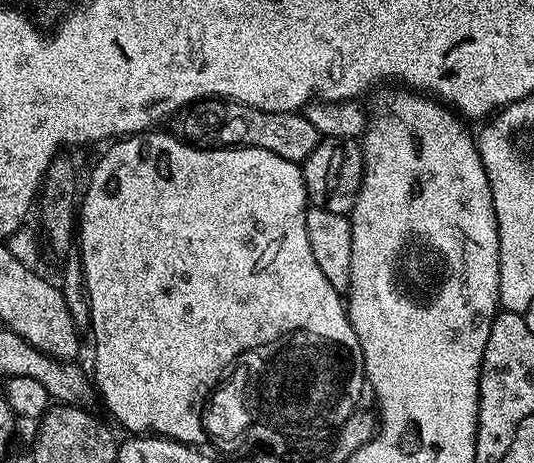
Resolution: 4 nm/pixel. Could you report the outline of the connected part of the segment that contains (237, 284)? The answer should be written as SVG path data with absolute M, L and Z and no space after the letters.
M139 133L129 137L123 137L110 147L102 155L102 160L94 167L90 175L90 184L85 184L84 194L80 199L80 214L76 219L76 243L80 248L82 257L82 272L86 278L86 292L90 298L90 326L89 334L94 334L94 371L92 370L92 382L100 396L100 403L106 406L106 411L126 430L126 433L149 433L164 439L175 439L177 443L197 444L197 439L206 439L205 425L196 425L196 405L202 403L204 389L210 387L210 382L218 376L220 365L228 362L229 355L238 355L242 347L248 347L250 343L258 343L262 339L274 339L280 337L280 332L297 329L298 323L306 323L302 309L324 309L328 305L341 305L343 296L332 285L328 285L328 277L320 273L320 265L316 265L316 257L312 257L312 245L308 245L308 225L306 224L306 209L308 200L306 197L306 186L302 176L301 166L284 157L276 157L276 153L268 153L268 149L259 147L215 147L191 145L181 138L173 139L170 135L154 135L155 133Z

